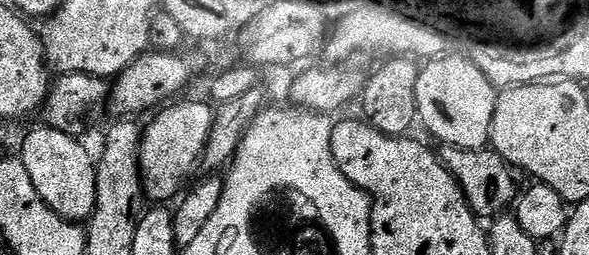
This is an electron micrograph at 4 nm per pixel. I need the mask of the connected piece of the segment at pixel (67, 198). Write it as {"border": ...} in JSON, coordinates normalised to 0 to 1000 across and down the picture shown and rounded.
{"border":[[[68,498],[56,506],[36,569],[32,627],[46,655],[59,749],[87,827],[93,827],[110,867],[149,871],[161,827],[165,792],[165,655],[161,616],[149,600],[132,541],[98,506]]]}

